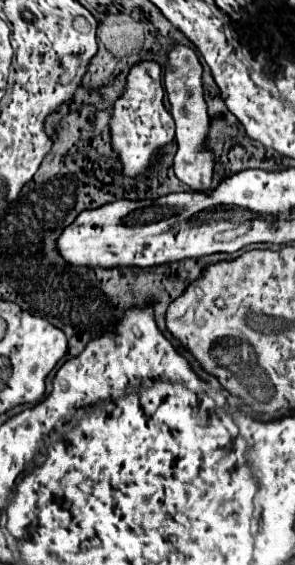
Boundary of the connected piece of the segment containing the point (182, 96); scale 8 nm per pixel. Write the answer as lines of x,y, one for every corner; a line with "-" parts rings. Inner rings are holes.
176,45
174,51
170,53
166,75
164,75
164,87
172,105
170,113
176,123
176,141
178,141
178,151
174,157
176,177
194,191
208,191
212,187
216,155
208,145
210,117
208,117
208,107
202,91
202,65
190,47

